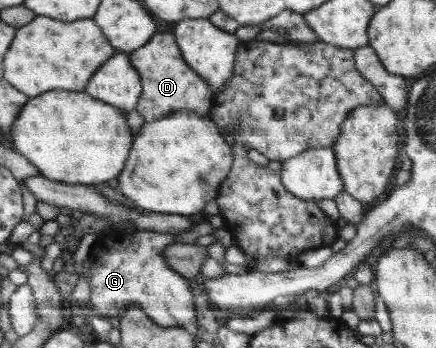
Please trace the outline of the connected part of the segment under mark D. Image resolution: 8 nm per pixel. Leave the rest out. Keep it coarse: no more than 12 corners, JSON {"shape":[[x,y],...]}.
{"shape":[[156,34],[130,62],[142,78],[146,122],[204,115],[215,92]]}

